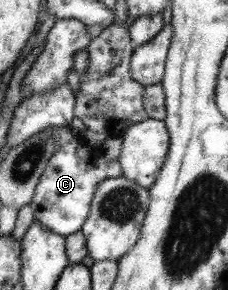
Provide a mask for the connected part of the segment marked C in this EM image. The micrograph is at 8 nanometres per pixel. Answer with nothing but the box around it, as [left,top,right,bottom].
[29,126,122,237]

